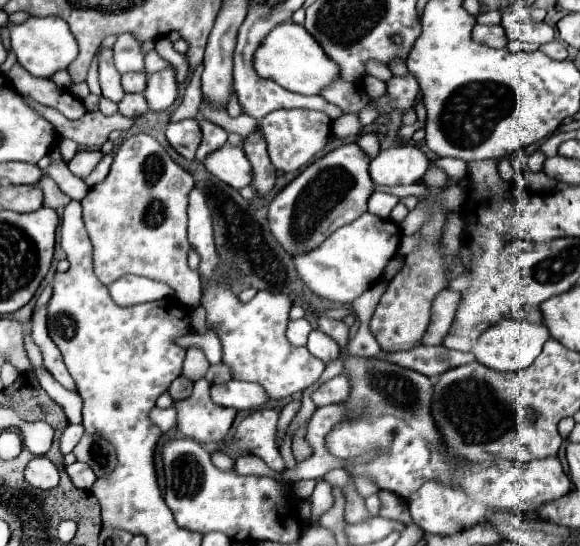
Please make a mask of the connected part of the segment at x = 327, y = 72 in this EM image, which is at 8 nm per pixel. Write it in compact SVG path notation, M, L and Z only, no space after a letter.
M285 22L275 26L265 40L261 42L261 46L255 52L255 70L261 78L273 80L279 86L283 86L285 90L297 92L297 94L305 94L305 96L313 96L313 94L321 94L321 90L325 86L331 86L335 80L339 80L339 66L329 60L327 54L323 54L323 48L319 46L319 42L299 24L295 22Z

